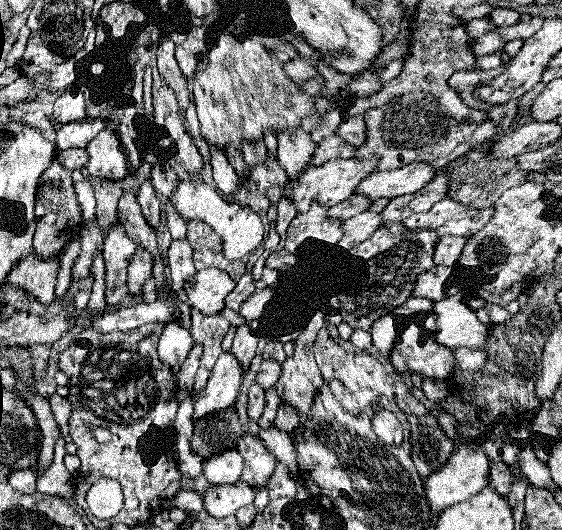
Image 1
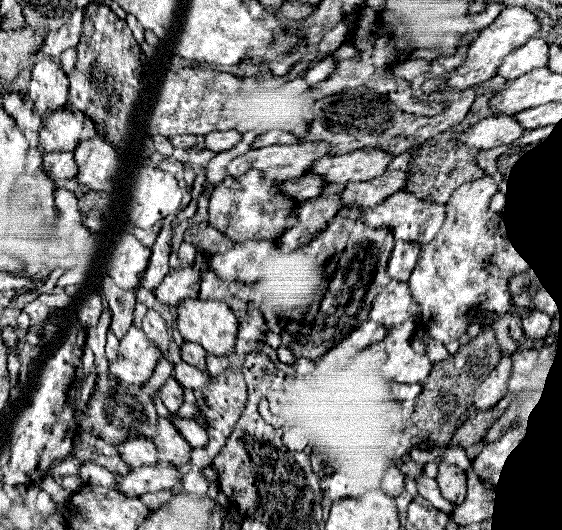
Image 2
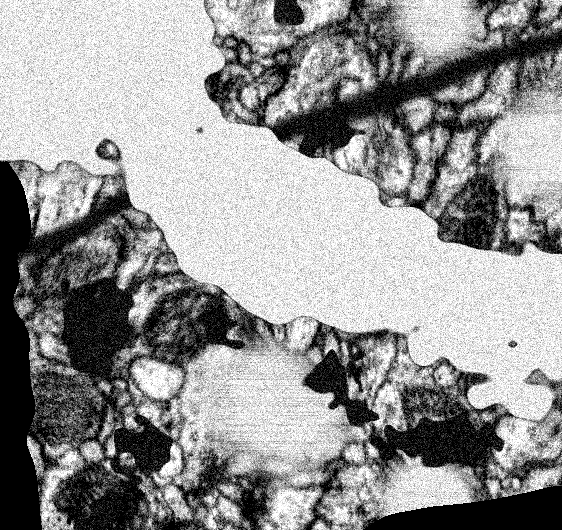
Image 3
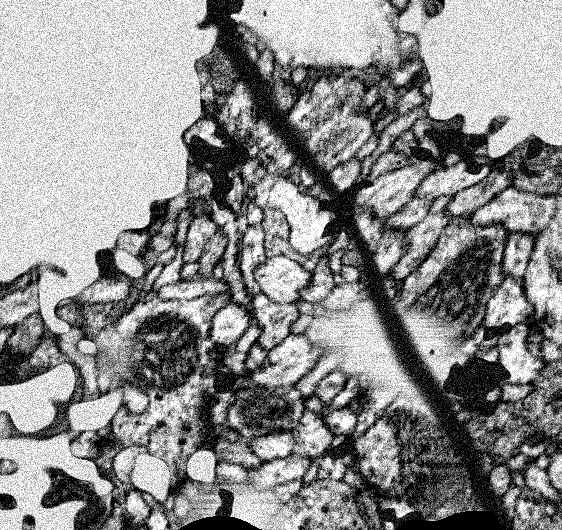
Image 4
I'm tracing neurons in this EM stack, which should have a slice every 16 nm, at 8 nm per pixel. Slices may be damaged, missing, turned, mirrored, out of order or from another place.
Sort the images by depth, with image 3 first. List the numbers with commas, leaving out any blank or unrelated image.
3, 2, 4, 1

